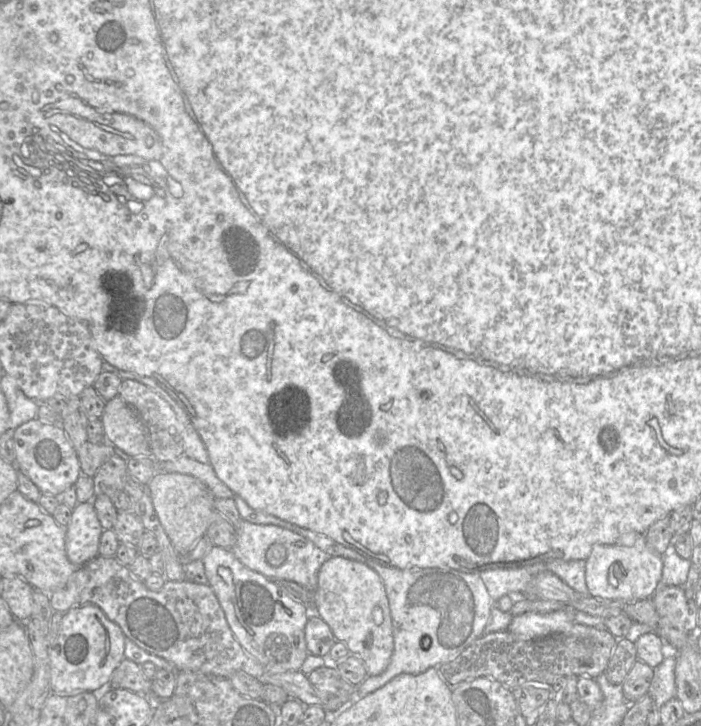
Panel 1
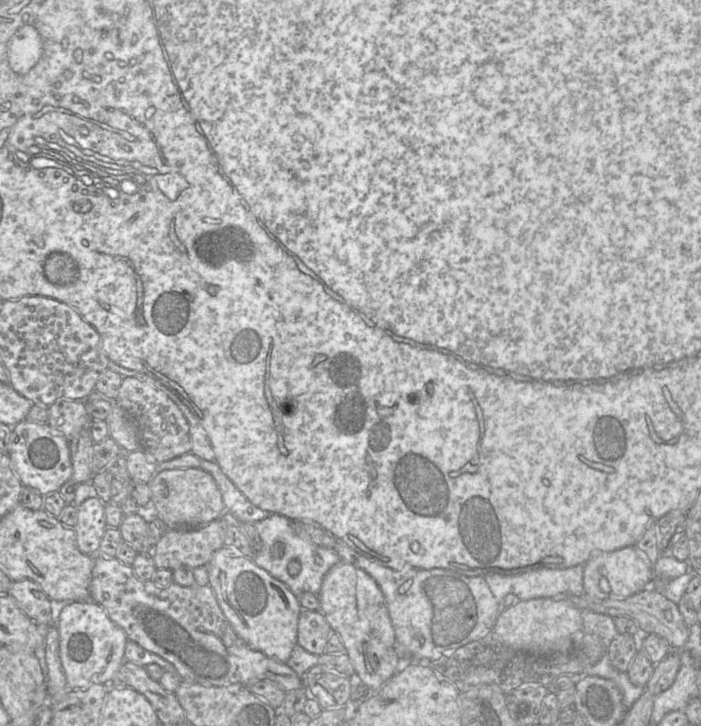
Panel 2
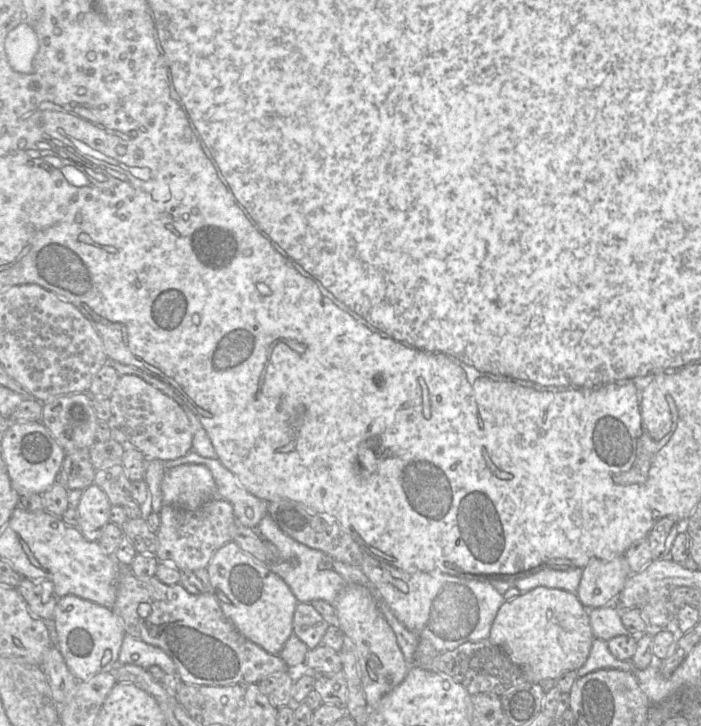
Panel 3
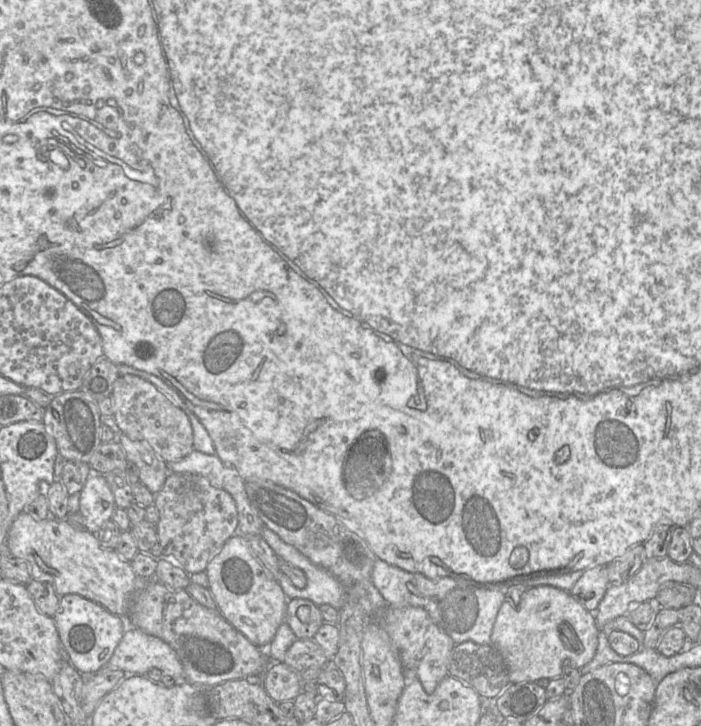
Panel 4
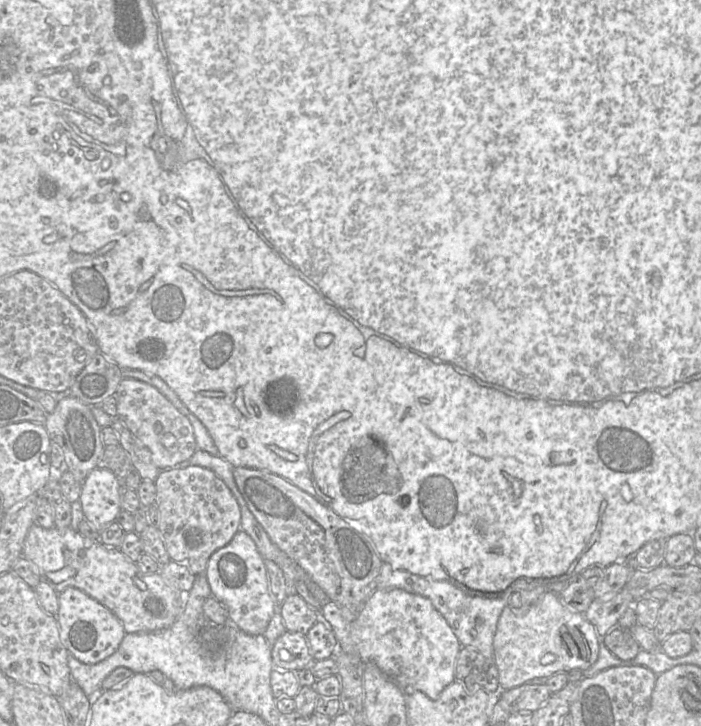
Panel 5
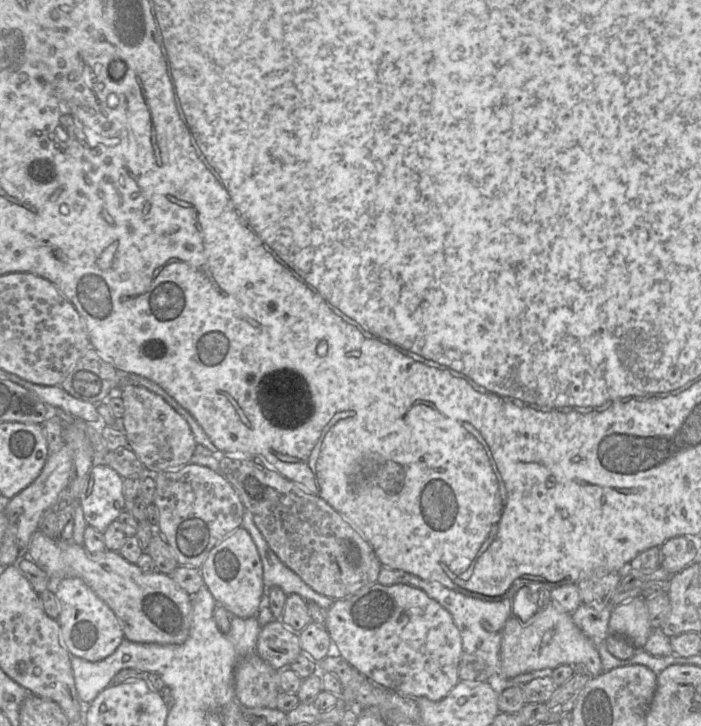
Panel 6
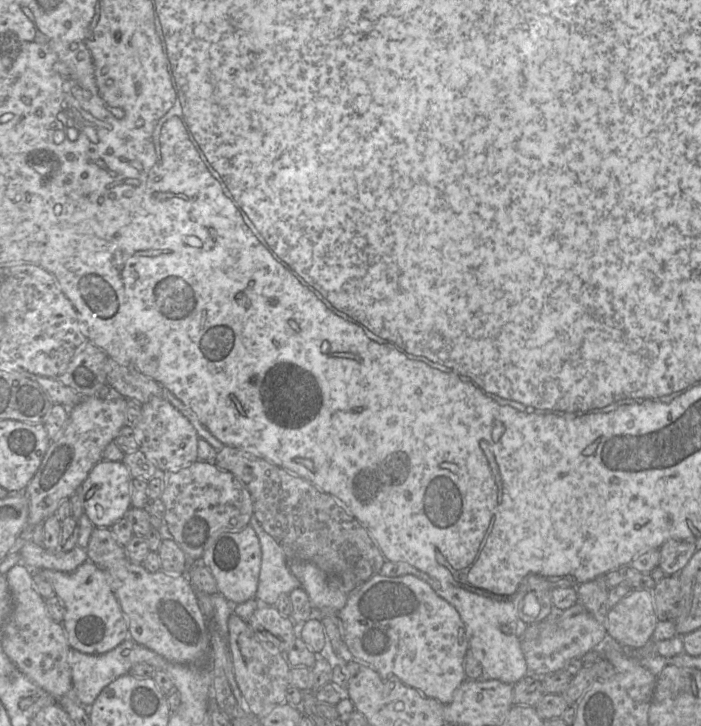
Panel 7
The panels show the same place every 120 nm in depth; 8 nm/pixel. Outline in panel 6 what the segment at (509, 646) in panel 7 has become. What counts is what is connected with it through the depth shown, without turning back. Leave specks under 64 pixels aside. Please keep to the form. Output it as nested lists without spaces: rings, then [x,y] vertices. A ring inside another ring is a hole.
[[[386,566],[381,567],[377,582],[382,585],[407,584],[423,590],[430,598],[437,601],[452,616],[454,624],[457,626],[462,640],[463,652],[475,655],[493,670],[493,675],[488,679],[488,683],[500,694],[506,688],[526,684],[536,678],[550,677],[553,669],[541,669],[525,674],[520,674],[513,678],[506,678],[501,671],[500,647],[502,630],[507,619],[512,615],[510,600],[504,596],[499,601],[484,601],[474,597],[466,596],[458,591],[454,591],[443,586],[439,582],[423,580],[416,575],[399,569],[391,569]]]

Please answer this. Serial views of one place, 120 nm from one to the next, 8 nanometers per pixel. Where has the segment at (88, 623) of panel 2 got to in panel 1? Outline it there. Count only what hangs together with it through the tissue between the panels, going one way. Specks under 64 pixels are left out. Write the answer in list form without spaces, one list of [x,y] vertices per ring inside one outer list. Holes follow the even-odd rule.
[[[85,603],[73,606],[63,614],[58,636],[50,645],[50,686],[52,693],[73,695],[98,690],[109,683],[110,678],[124,657],[125,634],[111,621],[102,609]]]

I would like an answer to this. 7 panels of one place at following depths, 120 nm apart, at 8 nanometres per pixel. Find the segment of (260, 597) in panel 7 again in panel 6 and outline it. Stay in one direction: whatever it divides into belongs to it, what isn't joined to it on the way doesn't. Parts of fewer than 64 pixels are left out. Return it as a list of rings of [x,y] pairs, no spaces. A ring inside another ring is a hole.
[[[245,509],[242,526],[253,539],[263,567],[263,595],[261,608],[269,606],[269,589],[278,586],[286,595],[298,594],[307,602],[314,602],[329,609],[334,600],[319,594],[309,587],[294,571],[288,568],[271,550],[265,538],[255,525],[252,514]]]

